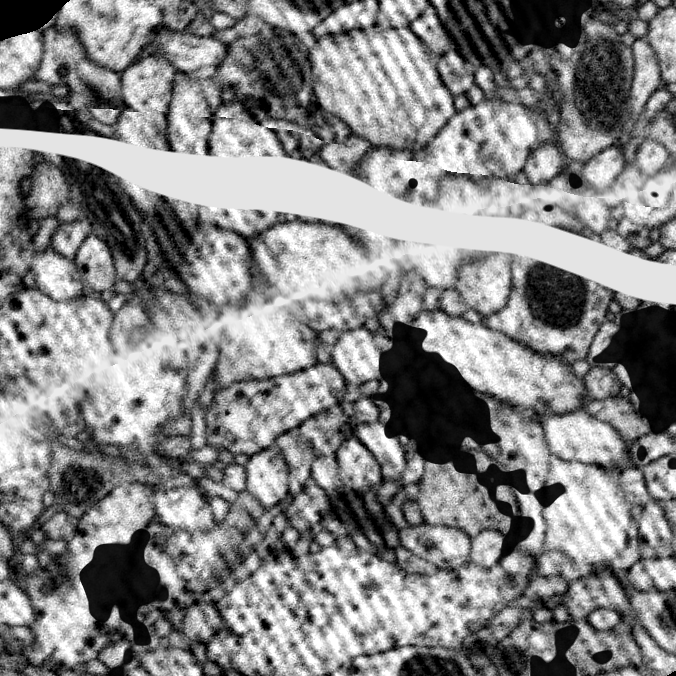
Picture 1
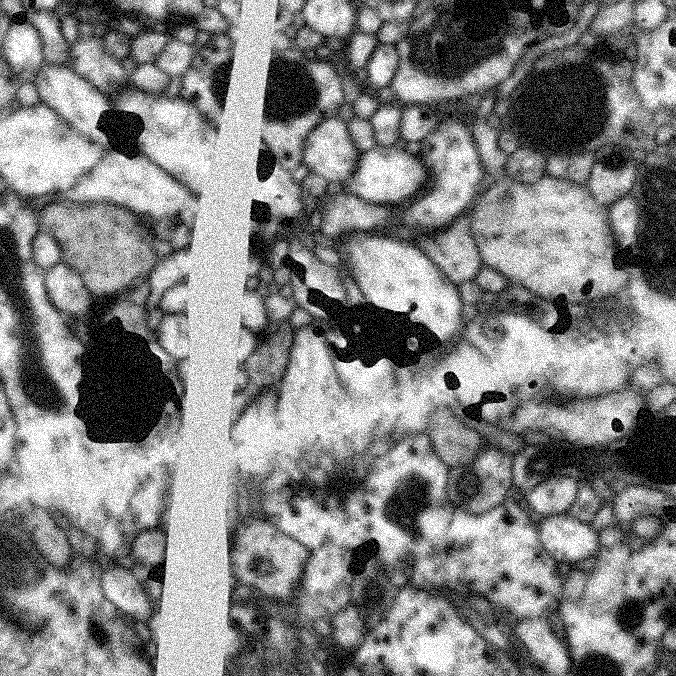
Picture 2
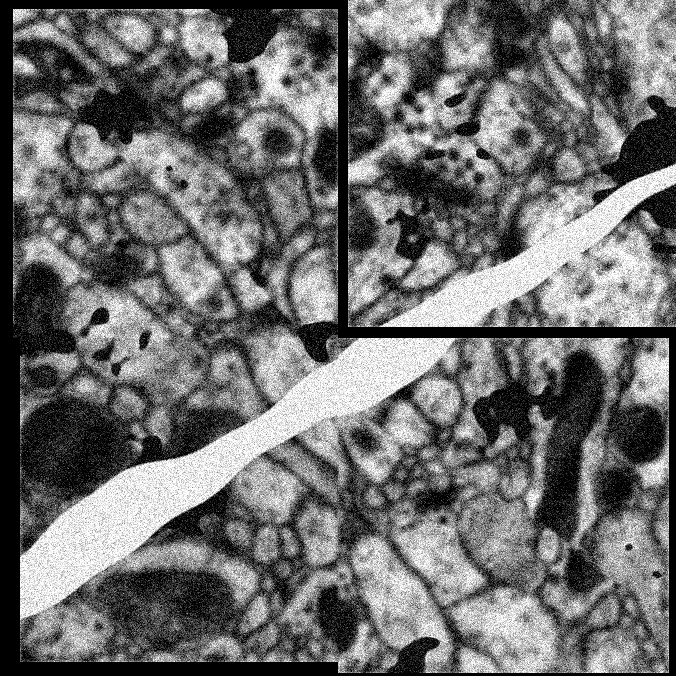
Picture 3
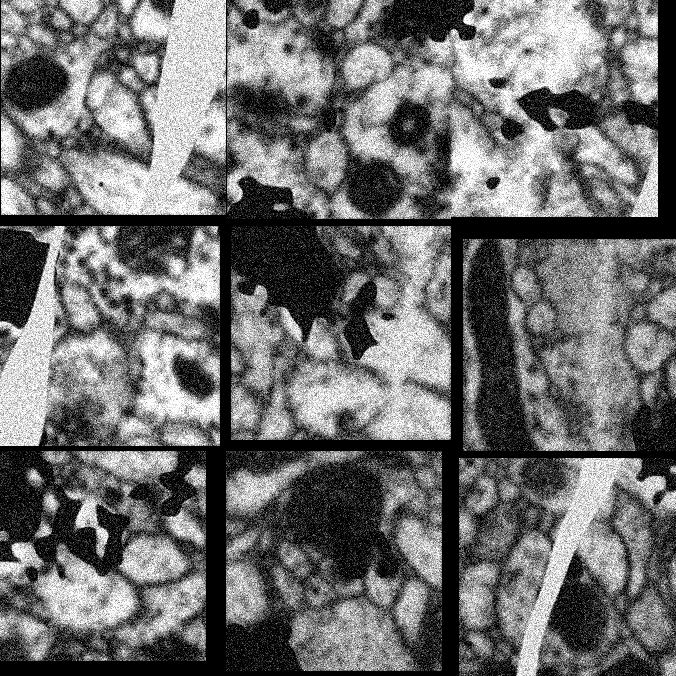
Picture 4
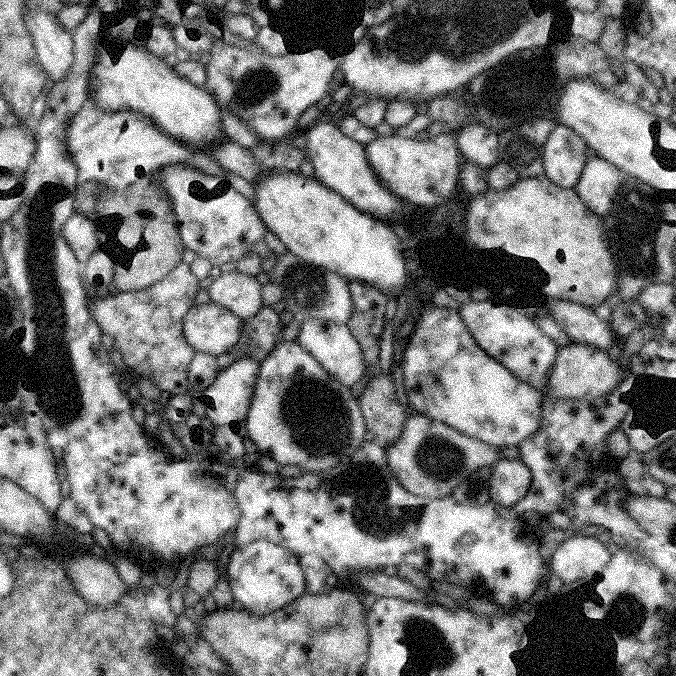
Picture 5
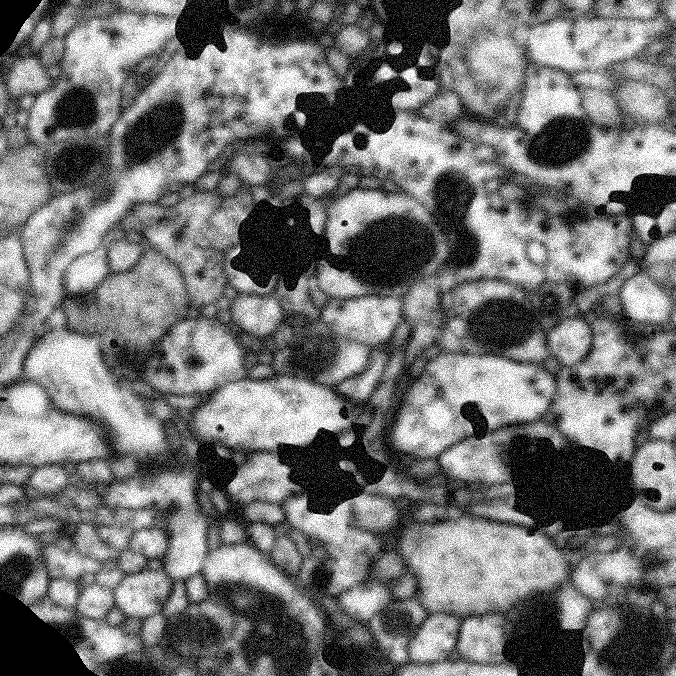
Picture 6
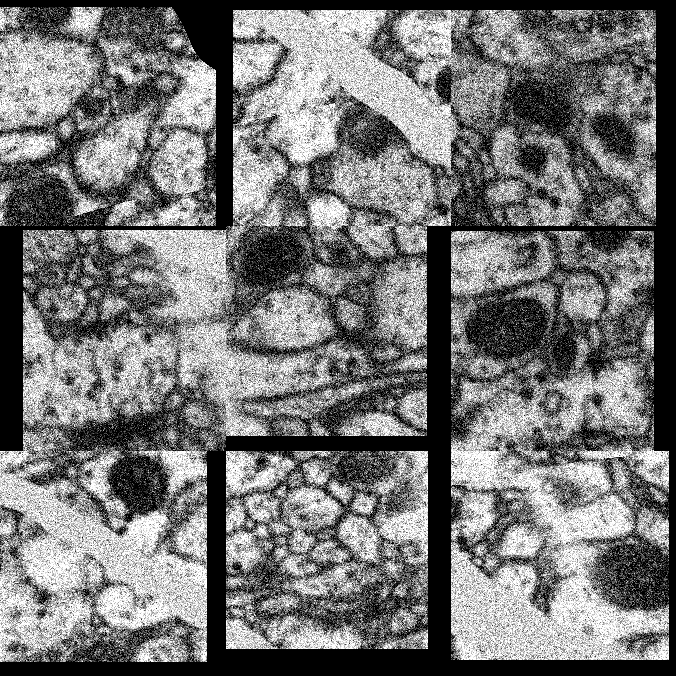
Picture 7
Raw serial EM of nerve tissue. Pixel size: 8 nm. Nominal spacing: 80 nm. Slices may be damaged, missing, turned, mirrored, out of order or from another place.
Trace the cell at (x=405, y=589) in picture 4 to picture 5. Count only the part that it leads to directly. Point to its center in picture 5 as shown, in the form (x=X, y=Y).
(x=601, y=183)

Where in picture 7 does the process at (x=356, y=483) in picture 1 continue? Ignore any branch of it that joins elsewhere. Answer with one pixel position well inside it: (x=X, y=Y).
(x=513, y=583)

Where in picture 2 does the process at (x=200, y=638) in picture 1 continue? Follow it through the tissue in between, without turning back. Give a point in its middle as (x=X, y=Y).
(x=152, y=549)

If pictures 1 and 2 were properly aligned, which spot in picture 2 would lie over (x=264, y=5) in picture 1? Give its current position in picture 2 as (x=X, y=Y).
(x=669, y=308)

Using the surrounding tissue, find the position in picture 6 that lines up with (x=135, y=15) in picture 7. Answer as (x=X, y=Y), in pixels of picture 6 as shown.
(x=625, y=625)

